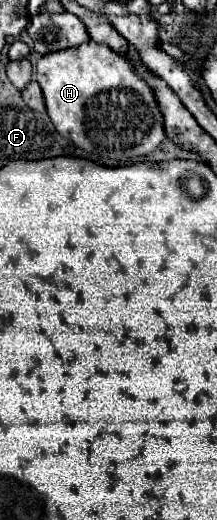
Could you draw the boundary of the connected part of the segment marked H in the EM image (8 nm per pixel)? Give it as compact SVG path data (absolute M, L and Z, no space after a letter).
M88 41L80 47L70 47L68 51L54 51L44 55L36 63L34 79L42 87L46 109L56 131L86 153L94 153L102 159L112 161L136 161L138 157L156 151L166 139L164 115L160 111L152 87L142 75L136 73L136 67L128 63L128 59L122 59L122 55L114 53L104 43Z

